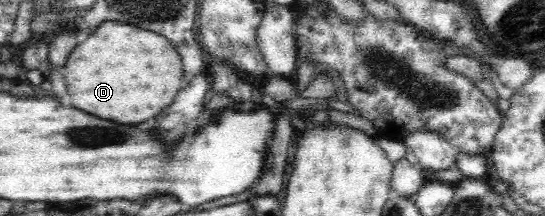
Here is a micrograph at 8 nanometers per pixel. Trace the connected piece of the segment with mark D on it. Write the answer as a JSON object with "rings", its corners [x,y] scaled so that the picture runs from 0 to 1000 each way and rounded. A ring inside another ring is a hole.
{"rings":[[[215,97],[191,102],[180,120],[158,194],[136,222],[110,333],[125,389],[125,435],[136,472],[136,500],[169,528],[176,546],[194,546],[202,565],[231,583],[261,574],[279,537],[286,537],[290,509],[319,472],[323,426],[334,407],[334,389],[339,389],[334,380],[338,352],[330,255],[305,176]]]}

